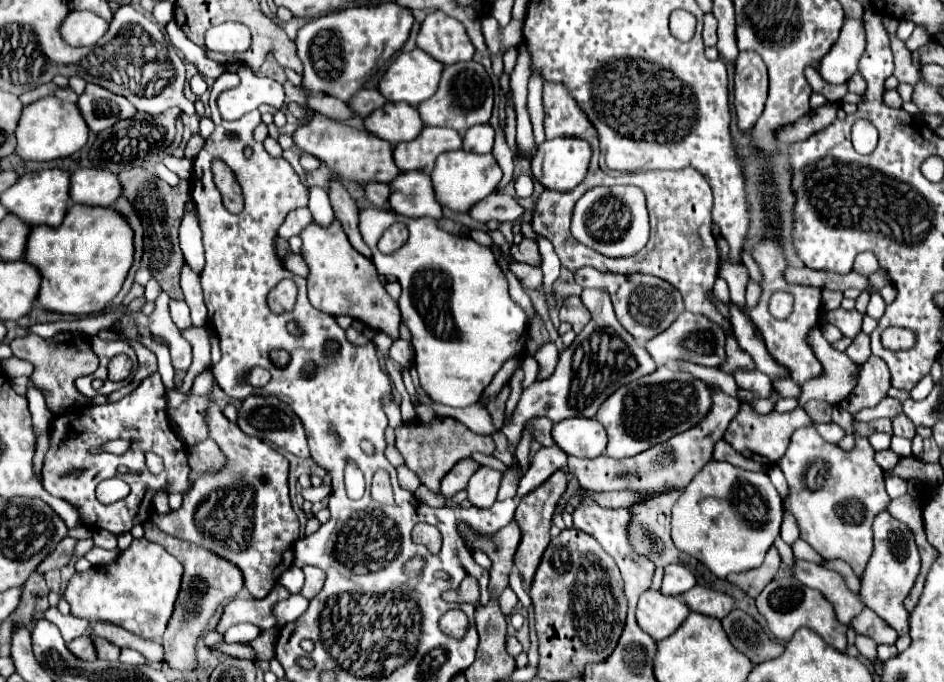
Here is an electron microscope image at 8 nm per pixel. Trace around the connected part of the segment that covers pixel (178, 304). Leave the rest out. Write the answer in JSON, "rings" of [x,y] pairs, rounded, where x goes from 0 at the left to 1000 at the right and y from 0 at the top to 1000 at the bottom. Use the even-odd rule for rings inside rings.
{"rings":[[[179,441],[179,459],[183,474],[188,477],[188,482],[200,482],[202,477],[202,465],[200,465],[200,450],[196,441]]]}

